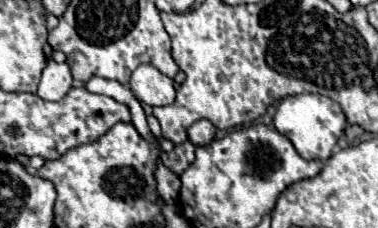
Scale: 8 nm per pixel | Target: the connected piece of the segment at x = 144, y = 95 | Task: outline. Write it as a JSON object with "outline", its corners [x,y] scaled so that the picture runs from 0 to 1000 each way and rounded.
{"outline":[[[373,281],[347,325],[341,386],[368,447],[394,465],[442,465],[463,439],[463,360],[399,281]]]}

